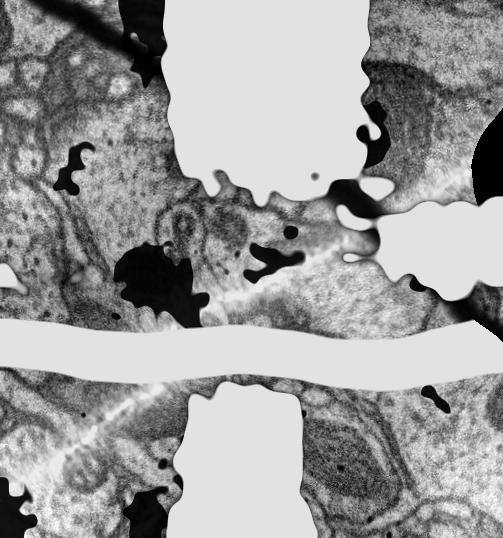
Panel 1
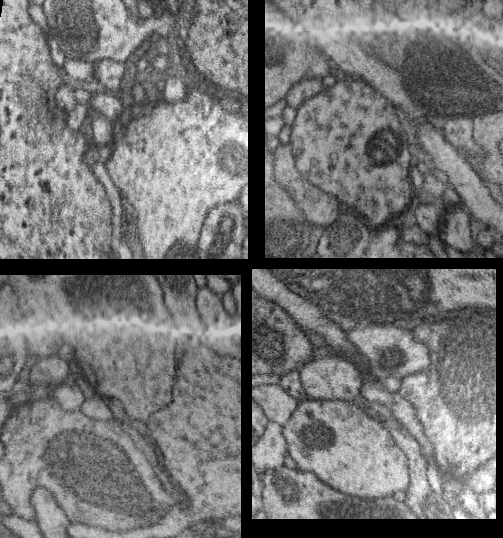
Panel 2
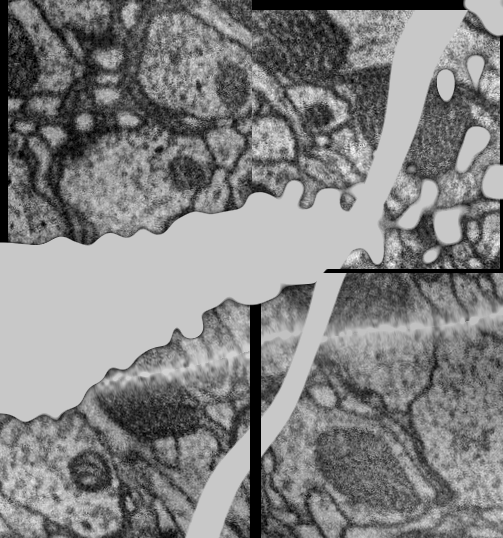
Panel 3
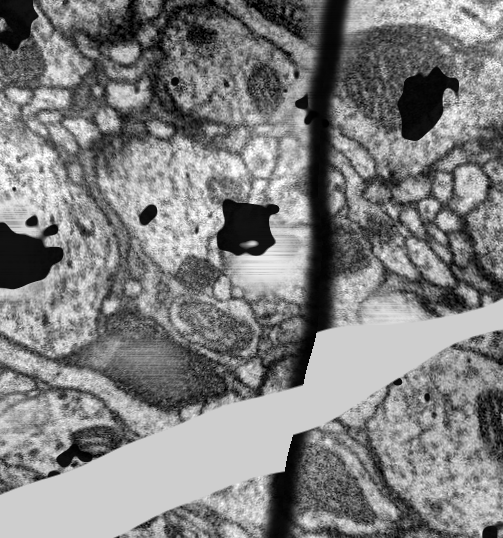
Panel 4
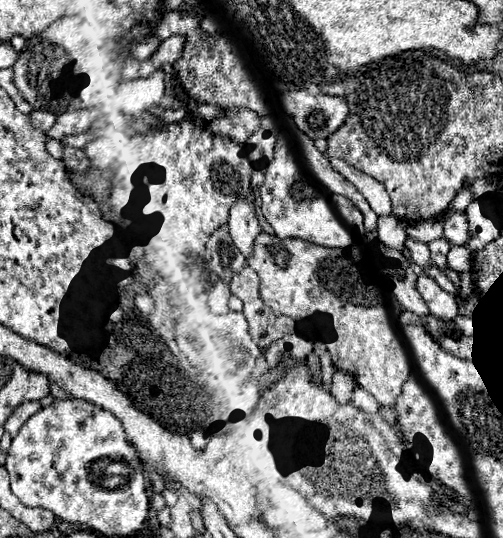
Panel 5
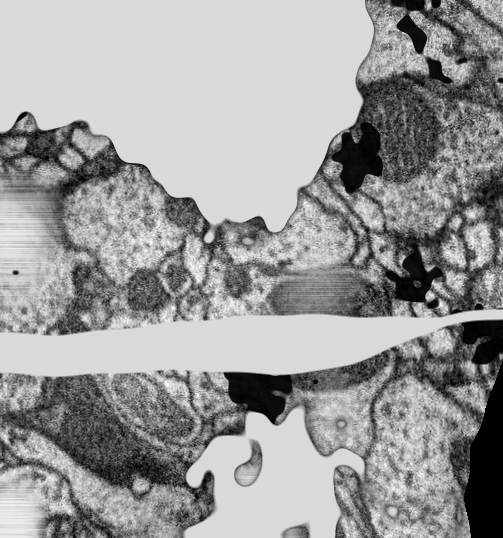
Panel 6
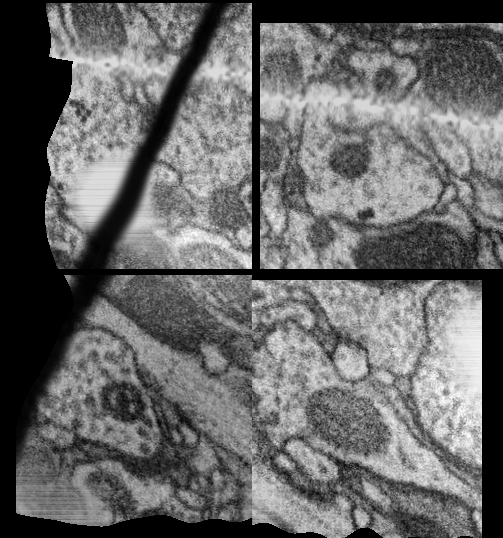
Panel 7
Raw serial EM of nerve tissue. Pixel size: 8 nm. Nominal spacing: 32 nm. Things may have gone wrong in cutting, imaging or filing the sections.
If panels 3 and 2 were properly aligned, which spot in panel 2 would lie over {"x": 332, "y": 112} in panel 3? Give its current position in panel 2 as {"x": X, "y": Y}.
{"x": 407, "y": 356}

